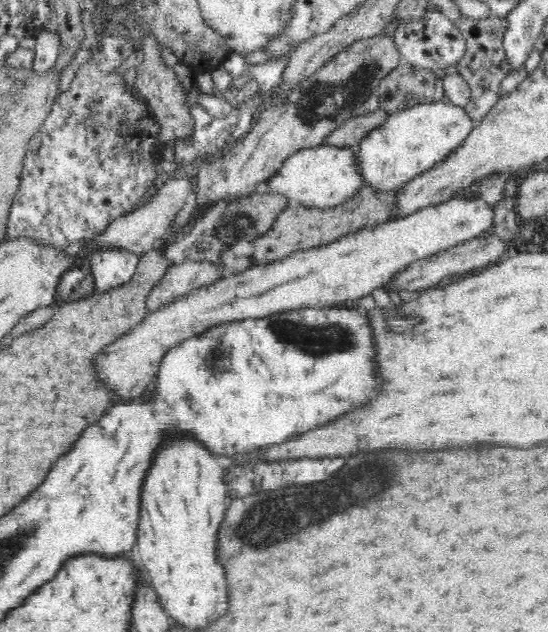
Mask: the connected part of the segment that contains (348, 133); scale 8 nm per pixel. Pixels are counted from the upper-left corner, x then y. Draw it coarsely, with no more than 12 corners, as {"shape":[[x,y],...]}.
{"shape":[[379,106],[352,116],[333,130],[324,144],[353,147],[381,126],[388,112]]}

